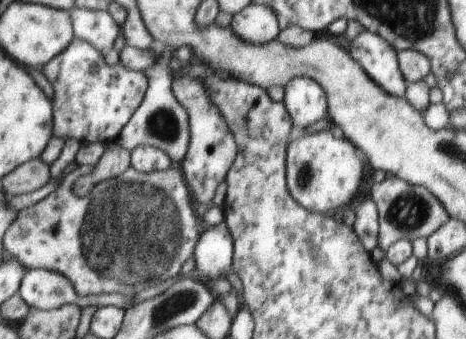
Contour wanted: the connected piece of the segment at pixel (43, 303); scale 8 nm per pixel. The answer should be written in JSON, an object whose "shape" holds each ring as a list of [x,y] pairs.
{"shape":[[[44,269],[29,270],[22,280],[19,294],[31,308],[46,311],[66,304],[76,305],[80,301],[80,296],[66,277]]]}

